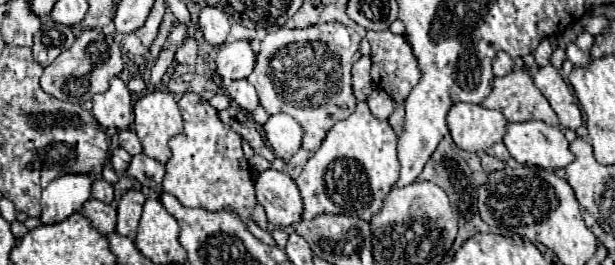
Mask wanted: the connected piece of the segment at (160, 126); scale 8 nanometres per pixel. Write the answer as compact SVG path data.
M150 92L134 104L134 126L144 152L166 164L168 140L182 132L182 114L170 92Z

